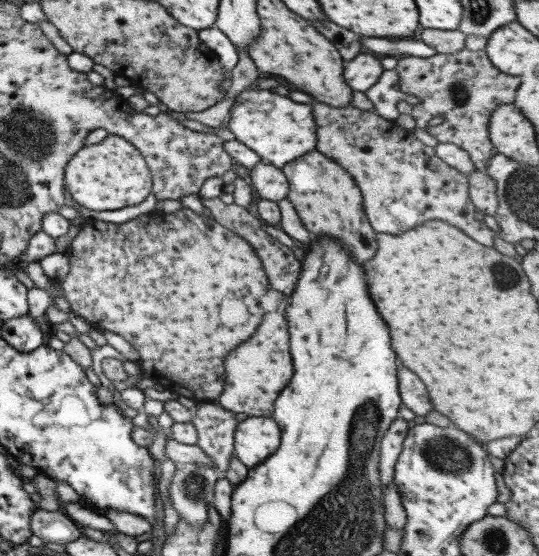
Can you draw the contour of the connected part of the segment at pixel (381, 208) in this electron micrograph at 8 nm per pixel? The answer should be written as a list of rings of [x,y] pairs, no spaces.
[[[314,102],[312,105],[318,137],[316,150],[340,165],[354,179],[363,195],[363,211],[376,233],[400,235],[404,231],[413,230],[421,223],[442,220],[461,229],[474,241],[486,247],[494,247],[498,233],[486,226],[472,204],[466,174],[437,157],[434,148],[419,141],[413,130],[404,129],[395,121],[380,117],[375,110],[361,110],[354,106],[336,107],[320,102]]]

